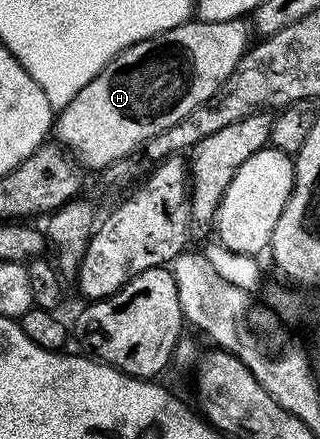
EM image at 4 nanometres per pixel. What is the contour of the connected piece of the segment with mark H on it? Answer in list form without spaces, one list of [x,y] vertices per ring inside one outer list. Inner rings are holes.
[[[192,18],[185,24],[137,42],[118,52],[91,81],[81,86],[69,106],[58,109],[53,120],[54,139],[87,170],[102,170],[113,162],[128,159],[135,154],[131,152],[138,148],[140,151],[154,136],[161,134],[161,130],[169,130],[169,126],[181,122],[181,118],[188,116],[197,105],[213,98],[225,78],[233,74],[252,40],[253,28],[246,19],[205,22]]]

